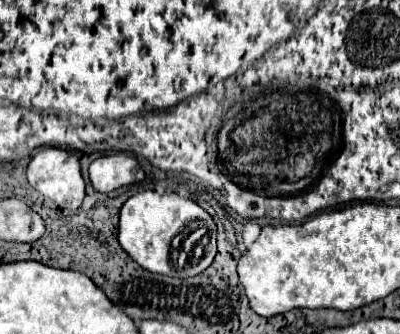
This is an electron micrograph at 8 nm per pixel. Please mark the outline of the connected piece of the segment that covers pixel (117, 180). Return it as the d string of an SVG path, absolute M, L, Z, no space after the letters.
M115 152L93 160L89 166L89 178L97 192L113 192L121 186L141 182L145 178L145 172L135 156Z

